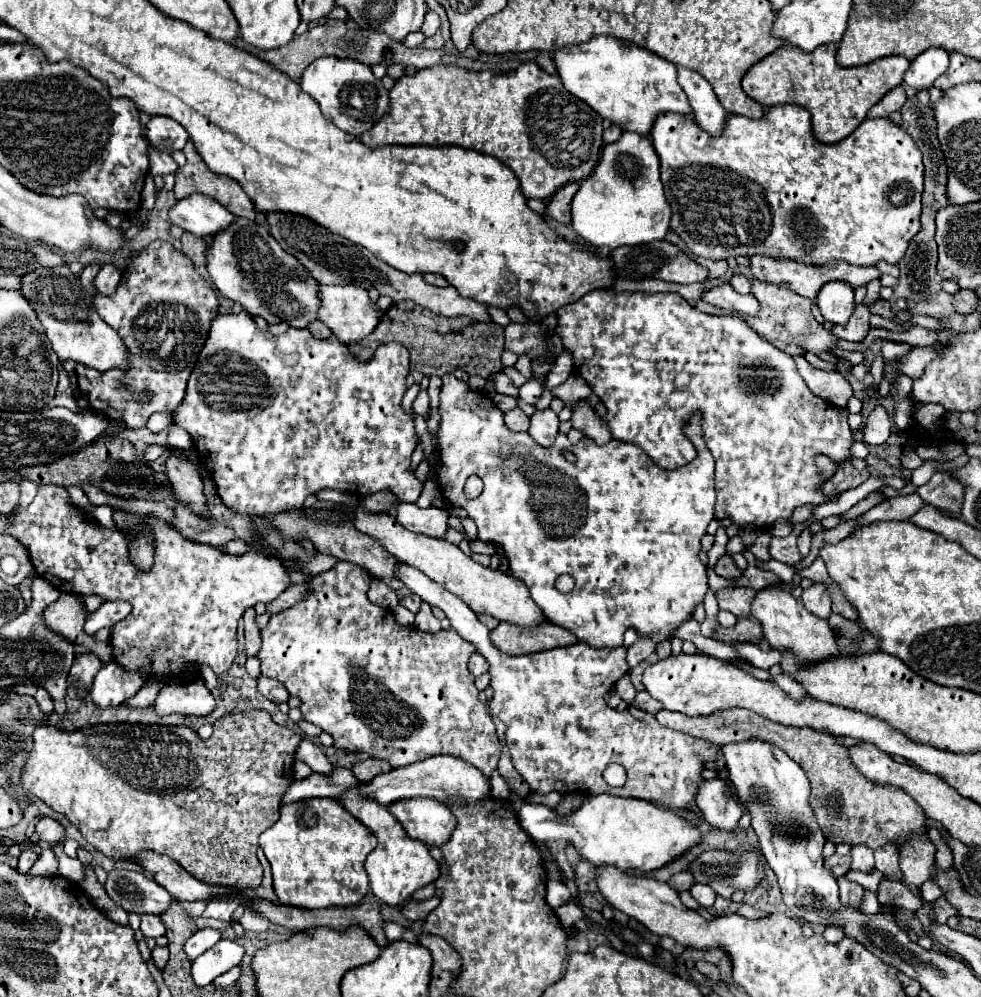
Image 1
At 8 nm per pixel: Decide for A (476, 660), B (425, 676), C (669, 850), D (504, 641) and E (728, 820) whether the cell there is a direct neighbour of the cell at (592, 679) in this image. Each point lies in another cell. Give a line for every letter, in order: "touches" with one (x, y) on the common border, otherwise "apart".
A: touches (484, 658)
B: touches (463, 638)
C: touches (635, 798)
D: touches (526, 653)
E: touches (695, 792)

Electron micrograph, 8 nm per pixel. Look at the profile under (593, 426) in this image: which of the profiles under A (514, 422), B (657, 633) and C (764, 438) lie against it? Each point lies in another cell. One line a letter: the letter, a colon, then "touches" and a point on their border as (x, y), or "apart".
A: apart
B: touches (597, 443)
C: touches (608, 428)

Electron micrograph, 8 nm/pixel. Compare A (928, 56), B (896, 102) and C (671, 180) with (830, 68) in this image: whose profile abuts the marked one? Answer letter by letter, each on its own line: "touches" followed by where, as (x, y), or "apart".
A: touches (905, 71)
B: touches (883, 97)
C: touches (810, 123)

